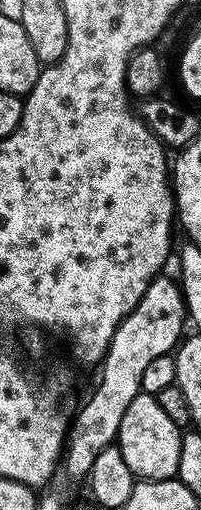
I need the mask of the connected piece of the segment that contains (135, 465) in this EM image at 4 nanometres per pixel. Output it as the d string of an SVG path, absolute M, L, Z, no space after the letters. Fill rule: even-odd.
M139 393L121 418L116 445L124 453L128 469L139 479L172 479L180 465L180 441L182 431L172 425L171 419L160 409L157 395Z

